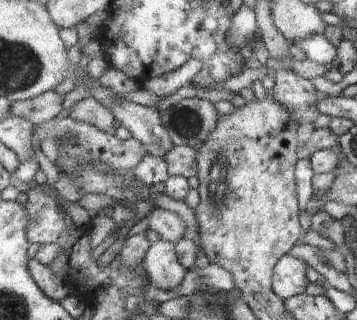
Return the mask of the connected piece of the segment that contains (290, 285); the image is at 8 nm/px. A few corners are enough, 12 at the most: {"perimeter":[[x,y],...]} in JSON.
{"perimeter":[[290,254],[275,267],[273,289],[285,301],[306,293],[308,265]]}

